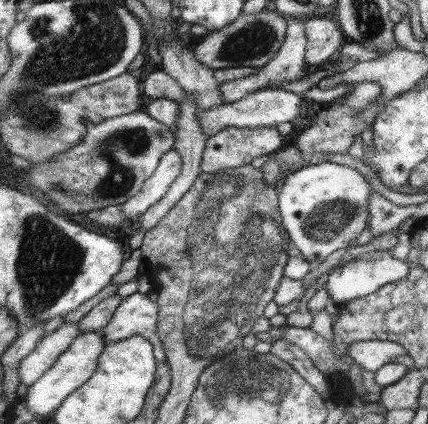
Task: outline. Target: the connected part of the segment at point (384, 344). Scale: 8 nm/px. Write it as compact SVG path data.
M374 340L359 341L350 348L350 355L365 370L376 374L384 369L387 363L393 362L398 357L410 355L409 349L395 341Z

